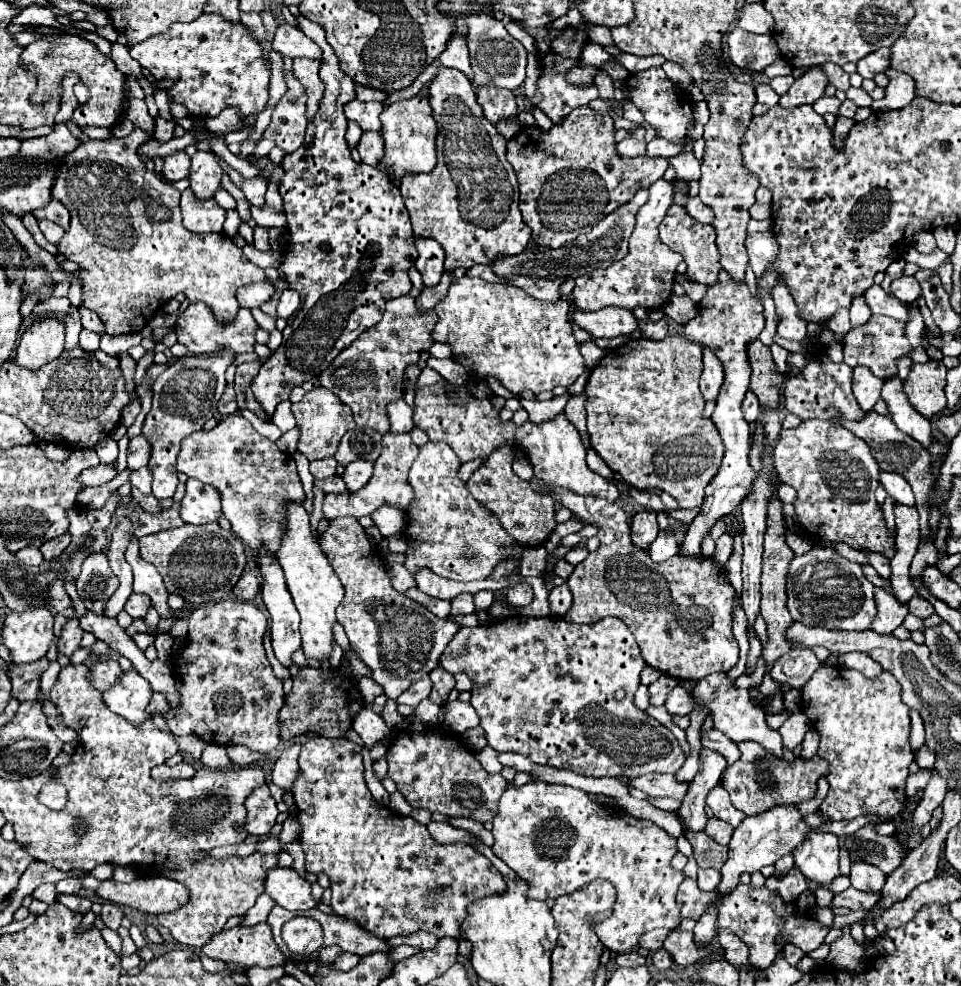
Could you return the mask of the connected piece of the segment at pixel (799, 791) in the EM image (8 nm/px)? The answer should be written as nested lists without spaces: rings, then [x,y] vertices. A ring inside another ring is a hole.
[[[739,742],[741,758],[735,762],[735,766],[729,766],[725,776],[721,778],[721,786],[729,792],[731,802],[737,810],[745,812],[747,816],[761,814],[769,810],[771,806],[779,804],[801,804],[815,796],[817,792],[817,780],[827,774],[827,762],[819,756],[811,760],[795,758],[793,764],[779,762],[779,758],[771,758],[767,750],[763,750],[757,742]]]

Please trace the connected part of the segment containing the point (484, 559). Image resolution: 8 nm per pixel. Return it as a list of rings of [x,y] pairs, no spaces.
[[[427,442],[419,448],[419,456],[409,470],[409,482],[415,490],[415,502],[411,504],[411,510],[407,510],[409,526],[405,532],[405,540],[409,548],[405,552],[405,566],[411,570],[411,574],[415,574],[417,568],[427,566],[435,570],[435,574],[451,580],[483,580],[491,572],[491,566],[499,562],[499,542],[503,542],[503,546],[511,544],[519,548],[519,544],[515,544],[513,538],[507,536],[503,526],[499,526],[499,520],[487,508],[479,506],[479,502],[469,494],[465,482],[457,476],[459,466],[459,458],[445,442]]]

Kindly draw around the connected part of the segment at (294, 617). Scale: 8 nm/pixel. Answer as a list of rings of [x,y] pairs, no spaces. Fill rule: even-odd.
[[[261,552],[259,558],[259,570],[263,574],[263,602],[271,614],[271,644],[273,644],[273,652],[277,656],[277,660],[289,668],[293,666],[293,652],[301,648],[301,634],[299,634],[299,612],[291,602],[291,594],[285,586],[285,578],[283,578],[283,570],[281,566],[275,562],[275,558],[271,558],[267,552]]]

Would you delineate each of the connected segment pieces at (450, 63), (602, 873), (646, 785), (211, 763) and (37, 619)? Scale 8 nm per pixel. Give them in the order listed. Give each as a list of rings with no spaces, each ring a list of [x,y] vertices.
[[[453,34],[447,42],[447,48],[439,54],[439,62],[447,68],[457,68],[467,78],[471,78],[471,64],[469,64],[469,52],[467,52],[467,36],[465,34]]]
[[[529,782],[521,788],[509,786],[503,792],[491,832],[495,836],[493,852],[529,884],[527,894],[535,900],[571,894],[597,878],[609,880],[617,890],[617,902],[613,906],[613,916],[597,924],[595,932],[611,952],[631,952],[631,948],[639,946],[639,938],[645,932],[655,928],[675,930],[681,922],[675,896],[685,876],[671,866],[671,858],[677,854],[677,838],[649,820],[637,820],[619,806],[591,802],[587,792],[571,786]]]
[[[645,774],[631,780],[631,786],[643,790],[649,798],[675,798],[683,800],[689,782],[679,782],[675,774]]]
[[[209,744],[209,746],[203,750],[201,762],[203,762],[203,766],[207,766],[207,768],[219,768],[219,770],[235,766],[235,764],[231,762],[231,758],[227,756],[225,748],[223,748],[223,746],[213,746],[213,744]]]
[[[37,608],[37,610],[29,610],[29,612],[21,612],[21,614],[11,612],[3,622],[1,636],[3,636],[3,644],[11,652],[13,664],[35,662],[35,660],[43,658],[49,650],[49,644],[53,638],[53,614],[47,608]]]

